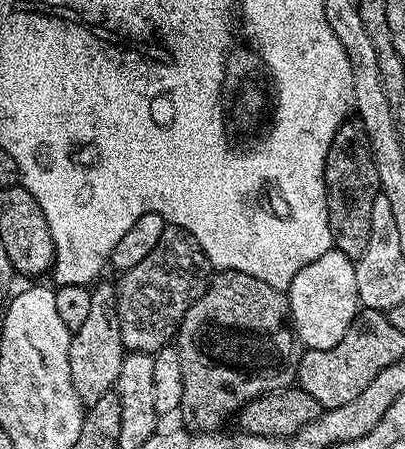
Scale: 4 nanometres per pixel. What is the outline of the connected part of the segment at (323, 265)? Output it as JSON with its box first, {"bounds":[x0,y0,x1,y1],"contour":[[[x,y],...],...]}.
{"bounds":[288,248,360,350],"contour":[[[331,248],[320,256],[320,260],[312,260],[292,280],[288,291],[290,299],[290,321],[299,343],[306,350],[327,350],[336,348],[340,340],[344,340],[344,332],[354,322],[360,312],[358,293],[356,292],[355,259],[344,256],[344,252]]]}

